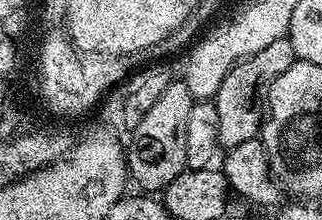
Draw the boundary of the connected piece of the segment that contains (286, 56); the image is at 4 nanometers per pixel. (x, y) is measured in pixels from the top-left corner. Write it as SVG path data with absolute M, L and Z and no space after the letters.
M283 38L274 40L274 44L262 48L262 52L254 52L254 56L244 58L238 64L234 64L230 72L226 72L226 78L222 80L214 99L218 108L218 136L221 147L231 148L238 144L246 144L246 140L259 135L262 95L275 78L282 76L282 72L286 72L286 68L290 68L297 61L290 40Z

